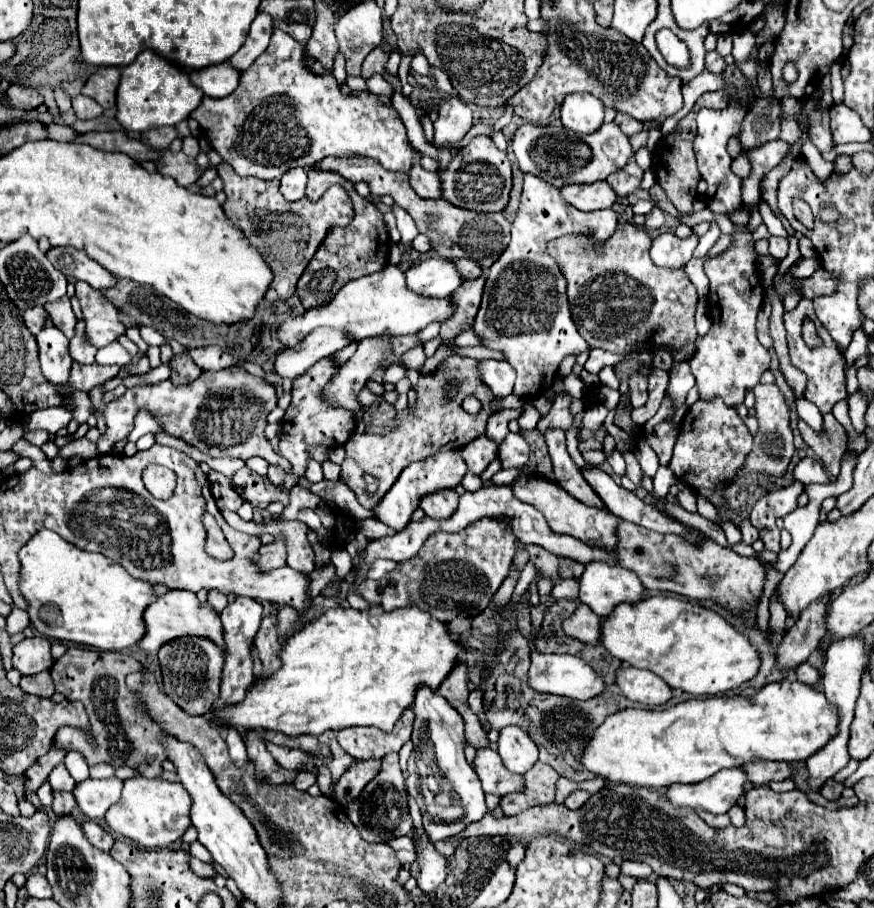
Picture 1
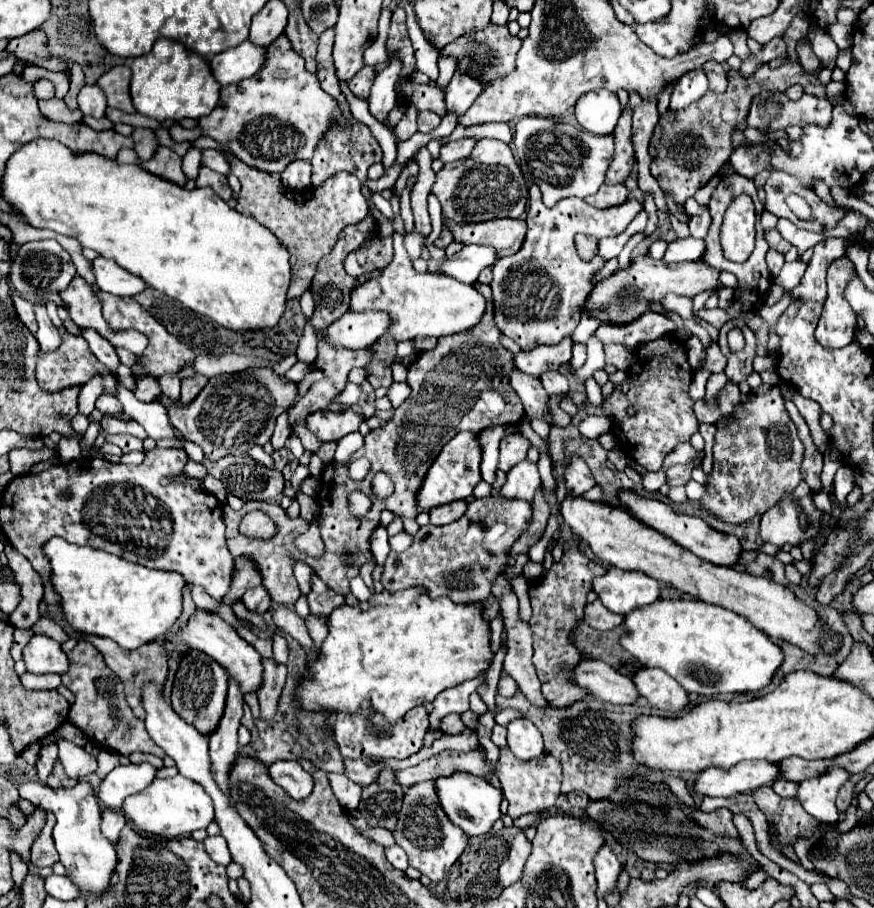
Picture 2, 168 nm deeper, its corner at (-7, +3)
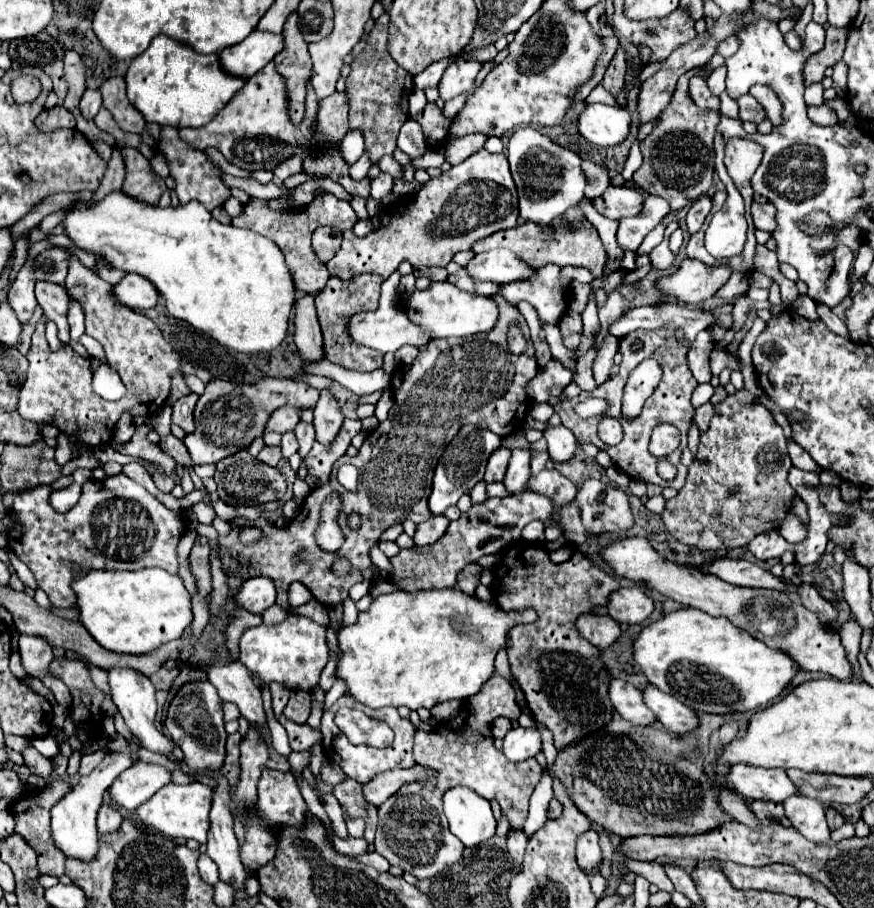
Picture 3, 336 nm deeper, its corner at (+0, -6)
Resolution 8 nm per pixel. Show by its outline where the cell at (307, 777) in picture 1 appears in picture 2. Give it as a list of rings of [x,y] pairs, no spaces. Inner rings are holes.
[[[277,760],[273,766],[269,766],[269,774],[295,800],[307,798],[313,790],[313,778],[301,768],[299,762]]]

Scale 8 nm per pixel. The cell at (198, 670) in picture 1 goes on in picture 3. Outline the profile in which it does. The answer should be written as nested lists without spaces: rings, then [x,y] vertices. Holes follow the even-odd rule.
[[[208,681],[186,683],[174,701],[170,703],[166,717],[166,731],[170,739],[182,749],[184,763],[190,771],[202,771],[206,767],[222,767],[226,757],[226,731],[222,721],[222,699],[214,691],[214,685]]]

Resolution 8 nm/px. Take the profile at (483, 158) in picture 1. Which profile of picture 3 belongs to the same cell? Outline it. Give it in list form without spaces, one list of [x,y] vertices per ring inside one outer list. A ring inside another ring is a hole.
[[[482,149],[474,155],[470,155],[460,165],[454,165],[450,171],[442,173],[442,177],[430,179],[414,195],[414,199],[410,203],[396,203],[392,207],[392,211],[390,211],[390,207],[386,207],[386,215],[388,215],[388,223],[382,225],[380,229],[372,231],[366,237],[356,237],[352,231],[342,233],[340,249],[326,263],[326,269],[330,271],[330,275],[350,279],[354,275],[374,273],[374,275],[380,275],[382,279],[388,279],[402,261],[408,261],[412,267],[434,267],[434,265],[446,267],[458,251],[472,249],[472,245],[478,239],[488,237],[496,231],[514,227],[518,221],[518,195],[516,195],[514,179],[510,175],[508,159],[504,153],[492,155],[486,149]]]

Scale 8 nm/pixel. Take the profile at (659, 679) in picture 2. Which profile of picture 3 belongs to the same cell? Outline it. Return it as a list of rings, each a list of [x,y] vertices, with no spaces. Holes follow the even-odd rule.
[[[648,685],[644,691],[644,701],[646,705],[654,711],[654,715],[658,717],[658,721],[664,725],[666,731],[676,733],[676,735],[684,735],[694,731],[700,723],[698,723],[698,715],[694,709],[686,707],[684,703],[680,703],[676,697],[662,693],[658,687]]]

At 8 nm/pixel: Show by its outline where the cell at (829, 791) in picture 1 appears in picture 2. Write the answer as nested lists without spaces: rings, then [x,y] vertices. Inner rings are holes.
[[[851,780],[845,782],[845,784],[839,788],[839,794],[837,794],[837,808],[839,808],[839,810],[847,810],[847,806],[849,806],[851,800],[853,800],[853,790],[855,790],[855,786],[853,786]]]

